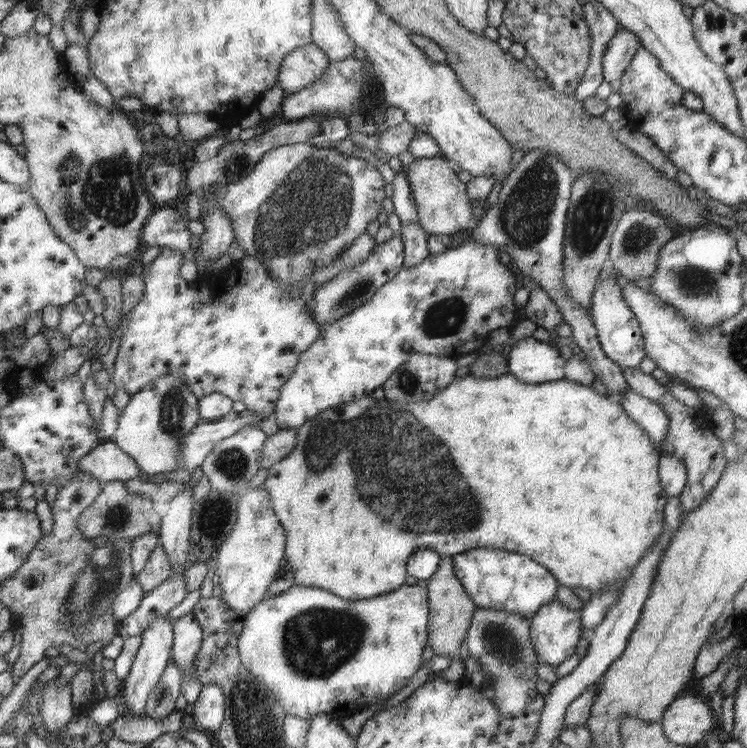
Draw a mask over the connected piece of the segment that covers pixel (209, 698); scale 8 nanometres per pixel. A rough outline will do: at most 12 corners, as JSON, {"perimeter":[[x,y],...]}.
{"perimeter":[[203,685],[189,707],[195,726],[218,731],[227,716],[221,686]]}

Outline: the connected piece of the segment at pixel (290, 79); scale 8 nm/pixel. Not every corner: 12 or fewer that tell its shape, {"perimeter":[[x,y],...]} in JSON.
{"perimeter":[[316,43],[284,60],[276,85],[292,95],[330,64]]}

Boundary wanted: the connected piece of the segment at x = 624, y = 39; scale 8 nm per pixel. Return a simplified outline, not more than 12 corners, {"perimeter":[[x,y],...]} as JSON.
{"perimeter":[[619,28],[606,44],[603,76],[622,78],[641,41]]}

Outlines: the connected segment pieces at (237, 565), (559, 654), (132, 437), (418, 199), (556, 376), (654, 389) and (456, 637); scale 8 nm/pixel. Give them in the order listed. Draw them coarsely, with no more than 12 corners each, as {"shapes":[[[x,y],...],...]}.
{"shapes":[[[263,486],[239,496],[216,558],[245,617],[276,581],[284,527]],[[557,599],[529,620],[532,646],[550,666],[576,654],[580,611]],[[166,373],[120,411],[112,440],[145,474],[178,469],[200,420],[184,377]],[[444,158],[404,171],[418,222],[443,238],[474,228],[471,195]],[[532,335],[516,341],[509,372],[532,384],[563,380],[558,348]],[[623,369],[628,386],[668,413],[660,450],[684,462],[681,518],[726,470],[707,408],[690,408],[652,374]],[[443,556],[426,584],[428,645],[454,657],[476,604]]]}

